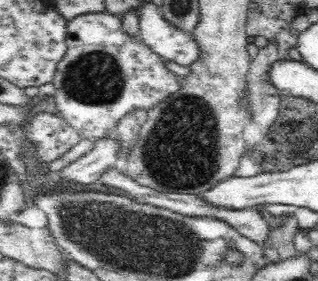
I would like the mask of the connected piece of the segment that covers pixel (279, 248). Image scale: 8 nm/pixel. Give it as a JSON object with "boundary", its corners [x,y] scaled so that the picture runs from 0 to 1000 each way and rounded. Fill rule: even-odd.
{"boundary":[[[887,769],[887,790],[862,808],[849,808],[843,840],[821,872],[833,883],[833,911],[843,932],[868,932],[881,922],[912,922],[937,893],[918,872],[918,847],[947,815],[937,779],[921,769]]]}

